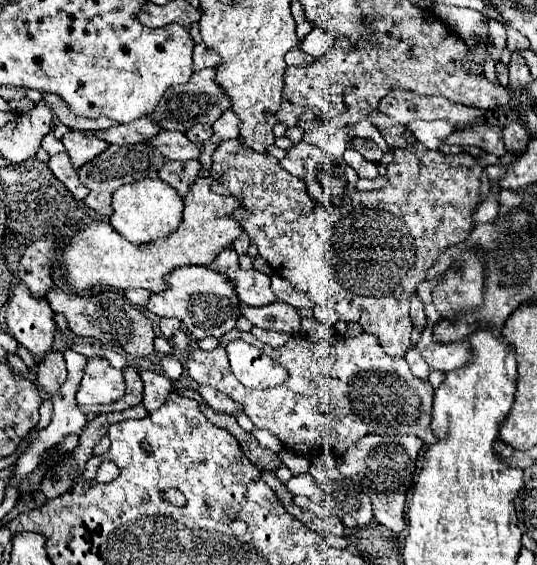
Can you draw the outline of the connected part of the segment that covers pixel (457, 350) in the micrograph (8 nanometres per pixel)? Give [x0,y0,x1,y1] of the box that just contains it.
[413,306,471,372]

